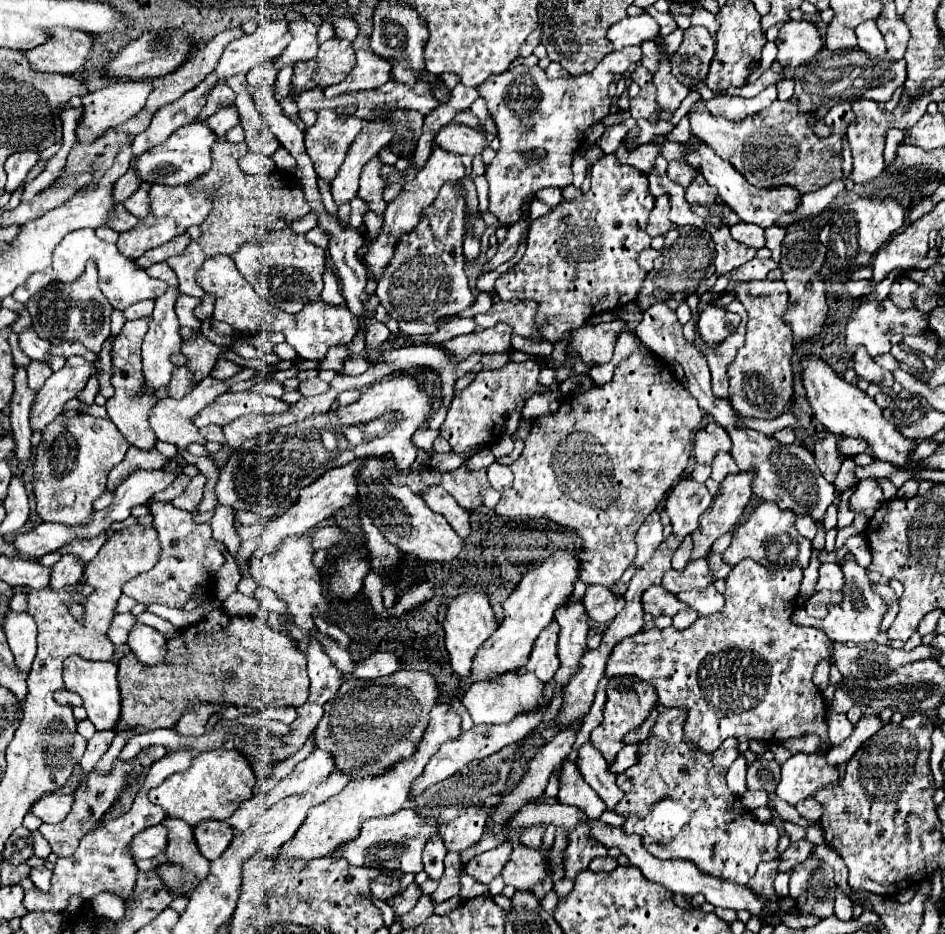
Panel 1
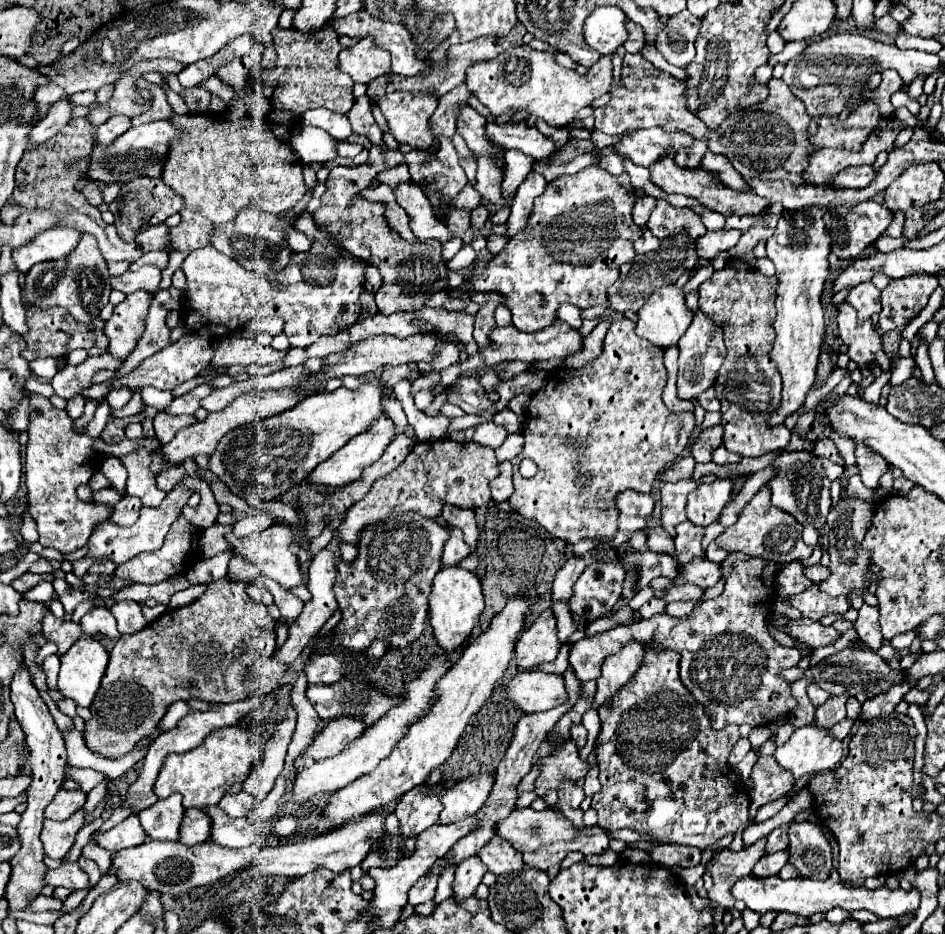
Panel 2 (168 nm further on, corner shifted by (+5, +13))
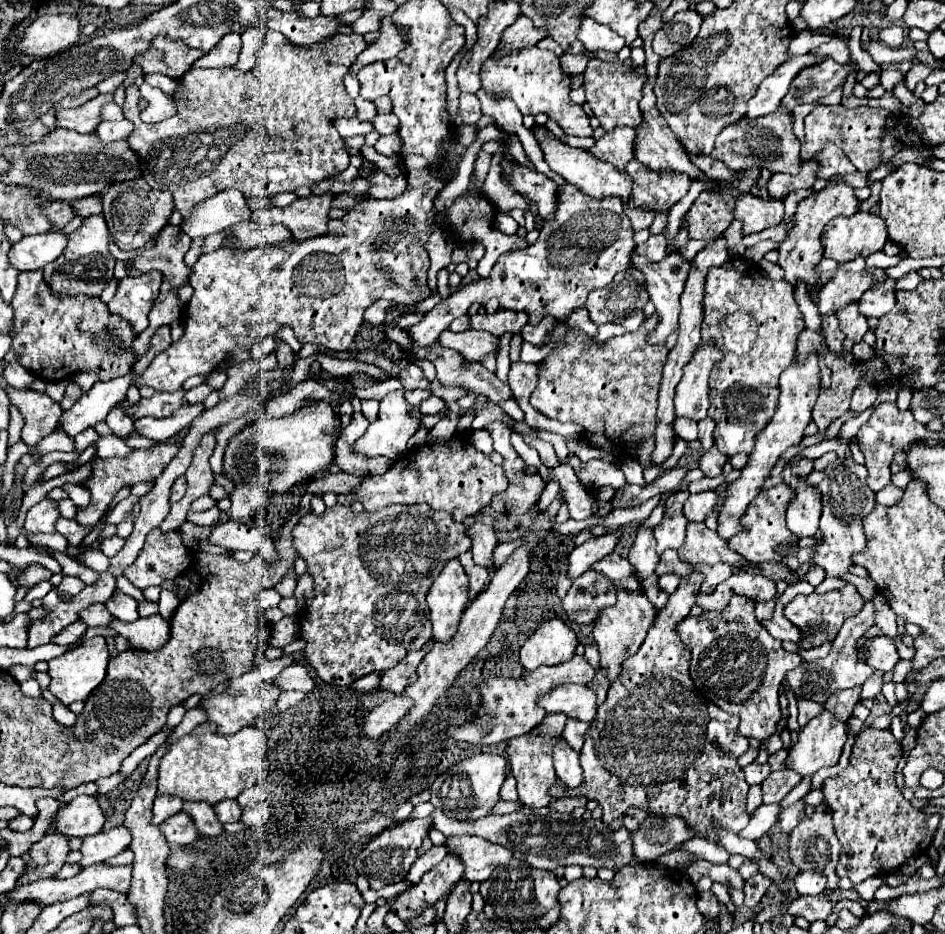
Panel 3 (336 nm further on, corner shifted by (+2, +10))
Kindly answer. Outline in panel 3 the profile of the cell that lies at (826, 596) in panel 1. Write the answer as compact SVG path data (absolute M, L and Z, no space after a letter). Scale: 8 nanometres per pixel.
M846 584L844 590L830 590L826 594L798 594L786 608L784 608L784 616L796 624L800 630L802 630L802 638L804 642L800 644L802 648L816 648L824 642L830 642L834 640L834 636L838 634L842 622L854 614L858 614L862 610L862 600L860 600L860 594L858 590L852 586L852 584Z

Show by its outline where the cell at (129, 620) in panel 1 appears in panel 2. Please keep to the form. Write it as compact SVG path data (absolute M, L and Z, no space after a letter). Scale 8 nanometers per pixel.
M91 609L87 615L83 615L83 619L79 621L79 625L83 625L83 633L85 635L103 635L103 637L111 637L117 639L119 631L117 631L117 621L111 615L109 609Z

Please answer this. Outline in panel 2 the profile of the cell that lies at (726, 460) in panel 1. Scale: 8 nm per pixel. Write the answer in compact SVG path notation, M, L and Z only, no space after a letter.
M723 445L721 447L717 447L715 449L715 453L713 453L713 463L717 463L717 465L729 465L729 463L739 463L743 457L739 457L737 453L731 453L731 451L727 451Z

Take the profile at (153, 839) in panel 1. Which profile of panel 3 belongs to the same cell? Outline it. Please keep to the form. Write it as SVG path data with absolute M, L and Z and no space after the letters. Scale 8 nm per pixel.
M116 826L108 832L98 832L94 836L86 836L84 844L80 848L82 852L82 866L90 866L90 864L98 864L104 862L112 856L118 856L120 852L128 850L132 842L130 830L126 826Z

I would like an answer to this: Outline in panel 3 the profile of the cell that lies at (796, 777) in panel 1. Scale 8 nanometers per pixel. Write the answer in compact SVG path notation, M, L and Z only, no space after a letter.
M830 712L812 718L798 734L798 742L790 748L786 768L802 776L812 776L820 768L836 766L846 744L846 724L834 720Z

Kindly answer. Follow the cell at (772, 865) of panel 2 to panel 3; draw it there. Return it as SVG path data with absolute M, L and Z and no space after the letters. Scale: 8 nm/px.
M756 872L752 874L746 884L744 884L744 894L746 894L746 900L744 900L744 906L746 908L752 908L760 902L760 898L766 894L768 886L772 884L772 880L768 876L764 876L762 872Z

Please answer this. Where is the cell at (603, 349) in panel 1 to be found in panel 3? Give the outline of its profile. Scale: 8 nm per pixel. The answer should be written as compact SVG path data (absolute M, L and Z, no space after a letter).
M450 330L442 332L438 336L438 342L442 342L446 348L462 352L466 360L482 360L488 352L500 350L500 336L494 336L486 330L466 330L460 334L454 334Z

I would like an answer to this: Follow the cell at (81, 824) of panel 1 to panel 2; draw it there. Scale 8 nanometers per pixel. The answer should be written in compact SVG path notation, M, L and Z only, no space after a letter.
M77 811L67 821L45 819L45 825L41 831L41 841L43 841L47 857L63 859L69 853L69 849L73 847L75 835L81 827L83 827L83 811Z

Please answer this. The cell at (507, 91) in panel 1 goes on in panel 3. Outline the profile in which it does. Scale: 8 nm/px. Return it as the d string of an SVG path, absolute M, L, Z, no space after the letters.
M534 46L520 52L512 52L510 56L504 56L498 60L490 58L486 60L486 64L482 64L480 80L482 80L482 88L488 94L510 98L520 108L522 114L534 116L542 112L550 120L558 122L558 126L570 136L592 136L592 126L582 104L574 104L570 100L570 90L572 90L570 76L560 68L554 52L538 50Z

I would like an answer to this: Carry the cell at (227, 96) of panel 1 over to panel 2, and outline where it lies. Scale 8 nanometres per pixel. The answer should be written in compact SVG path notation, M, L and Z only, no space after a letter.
M139 78L136 85L138 87L146 88L153 96L153 107L140 116L134 117L131 122L132 126L136 127L144 123L150 123L157 120L168 120L170 117L175 116L172 108L170 107L165 92L156 84L144 79Z

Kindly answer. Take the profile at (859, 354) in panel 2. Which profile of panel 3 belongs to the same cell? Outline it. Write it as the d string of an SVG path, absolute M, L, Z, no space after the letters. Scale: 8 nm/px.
M856 302L846 304L838 314L840 330L846 334L846 338L854 340L854 344L862 342L862 336L868 332L868 320L858 312Z

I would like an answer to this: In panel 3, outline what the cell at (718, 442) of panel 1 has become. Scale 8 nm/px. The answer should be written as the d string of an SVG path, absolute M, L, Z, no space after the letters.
M716 444L708 450L708 452L704 452L702 456L700 456L700 468L702 468L702 472L704 472L704 476L720 476L722 474L722 466L726 464L726 456L716 448Z

